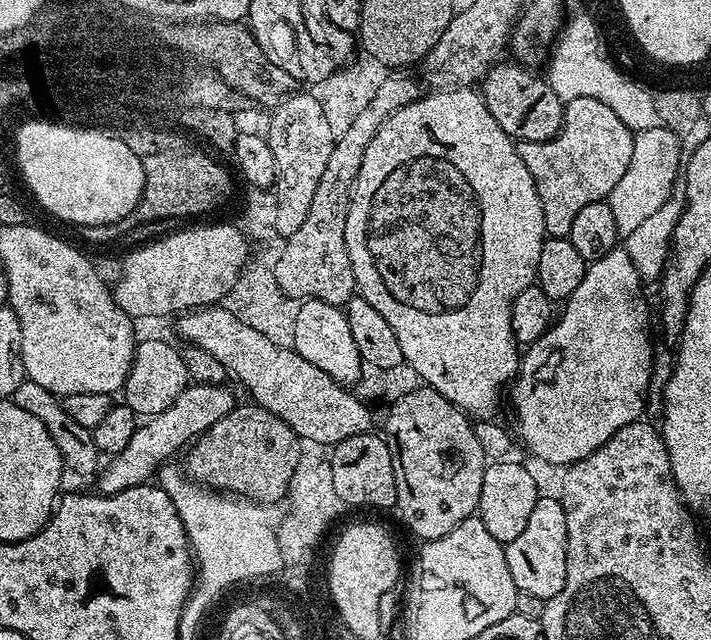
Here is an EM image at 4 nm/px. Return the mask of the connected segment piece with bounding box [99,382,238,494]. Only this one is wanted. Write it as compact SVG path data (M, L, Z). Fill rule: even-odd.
M189 383L188 389L180 395L178 402L174 402L174 406L170 406L170 410L162 410L162 414L154 414L145 419L137 427L134 438L130 438L126 450L107 461L108 469L106 464L99 473L99 491L104 494L120 492L130 490L130 486L149 483L157 475L161 465L169 461L179 448L187 449L197 436L210 430L210 426L214 426L218 418L226 418L226 414L230 414L237 403L238 397L224 384Z

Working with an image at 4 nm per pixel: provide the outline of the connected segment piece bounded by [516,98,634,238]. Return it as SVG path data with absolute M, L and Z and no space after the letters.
M574 98L564 106L564 124L560 133L546 142L517 143L516 149L534 178L542 202L544 230L549 237L567 237L578 210L590 202L607 200L610 190L626 174L630 153L634 151L633 131L603 102L594 98Z

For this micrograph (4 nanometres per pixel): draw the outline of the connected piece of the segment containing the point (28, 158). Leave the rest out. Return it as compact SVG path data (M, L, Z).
M46 126L15 130L14 138L22 161L19 175L24 175L33 194L40 196L58 219L71 220L75 226L113 224L138 206L144 189L142 164L126 143Z

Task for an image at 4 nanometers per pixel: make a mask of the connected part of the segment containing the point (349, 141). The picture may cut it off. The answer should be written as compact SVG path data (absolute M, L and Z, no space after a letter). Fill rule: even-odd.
M408 70L389 71L377 94L367 103L366 110L350 122L346 131L335 137L326 171L318 181L318 190L314 190L314 202L310 202L306 222L302 222L302 226L298 226L298 230L283 241L275 257L276 281L293 300L321 300L344 306L357 295L354 270L350 266L350 254L346 250L344 237L352 187L358 178L358 166L362 166L362 154L366 154L366 146L370 146L382 122L422 95L422 88L412 74Z

